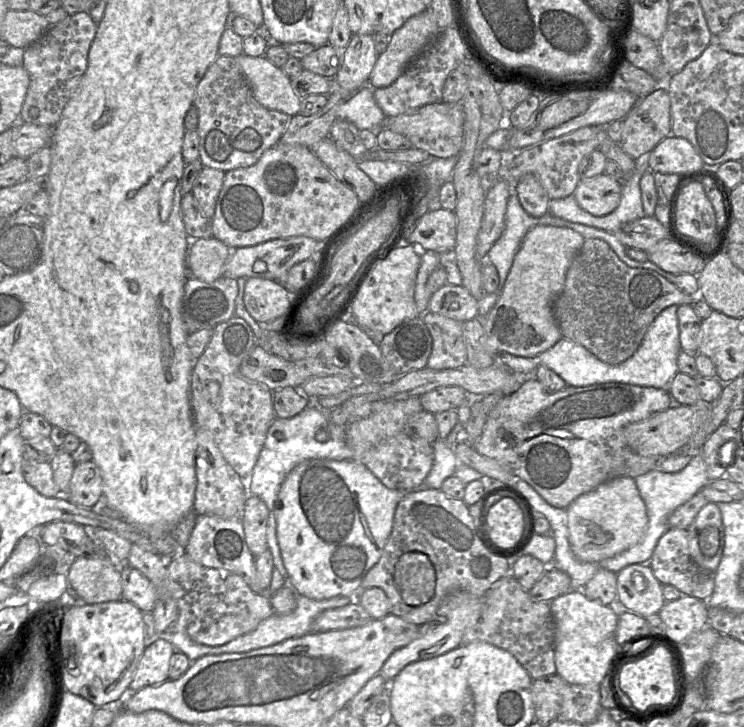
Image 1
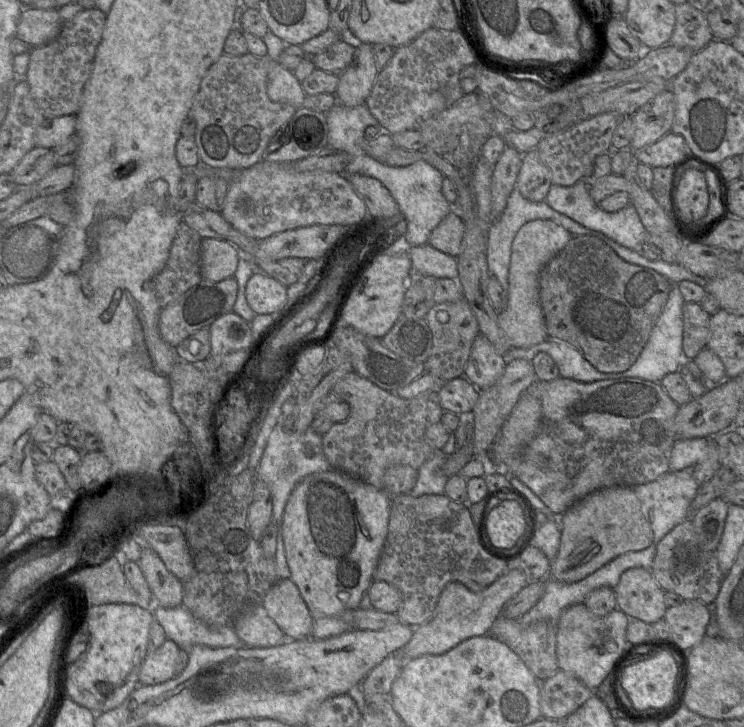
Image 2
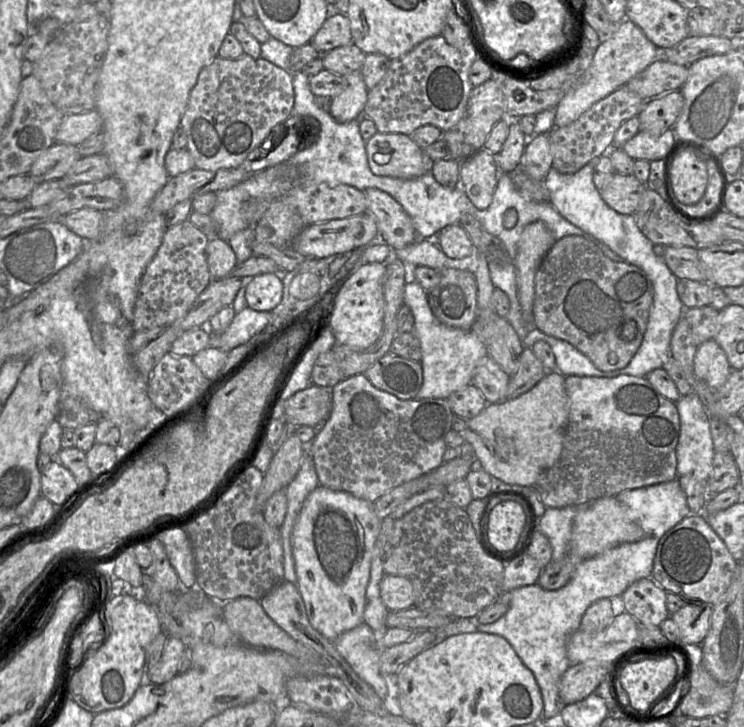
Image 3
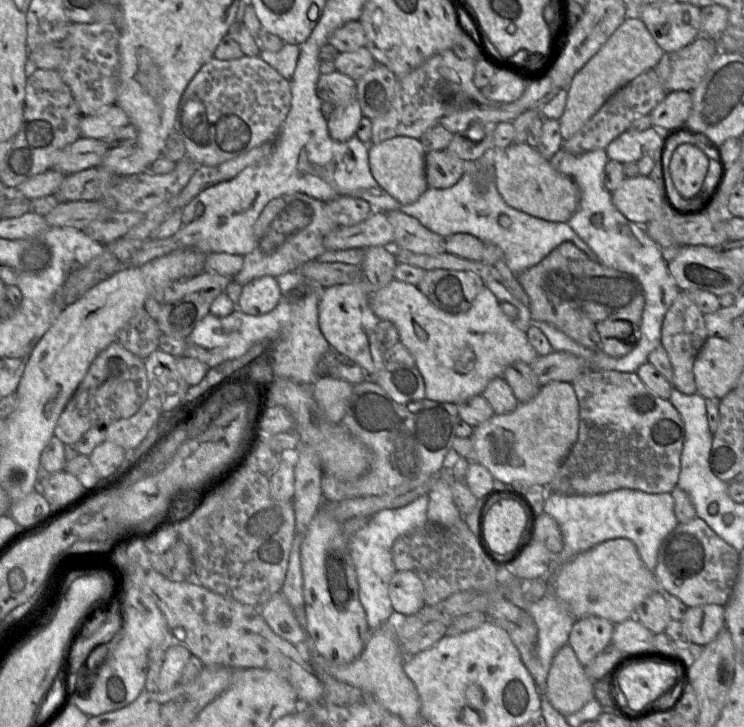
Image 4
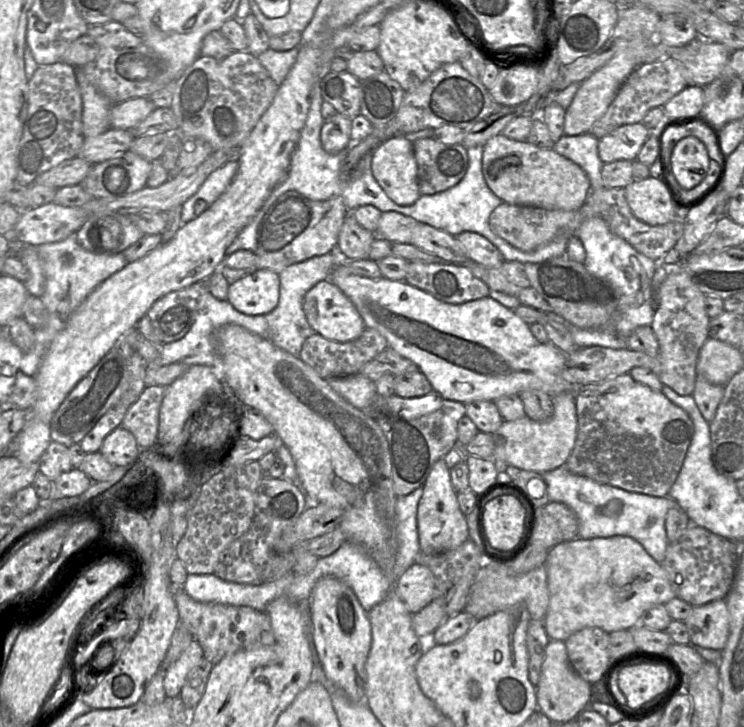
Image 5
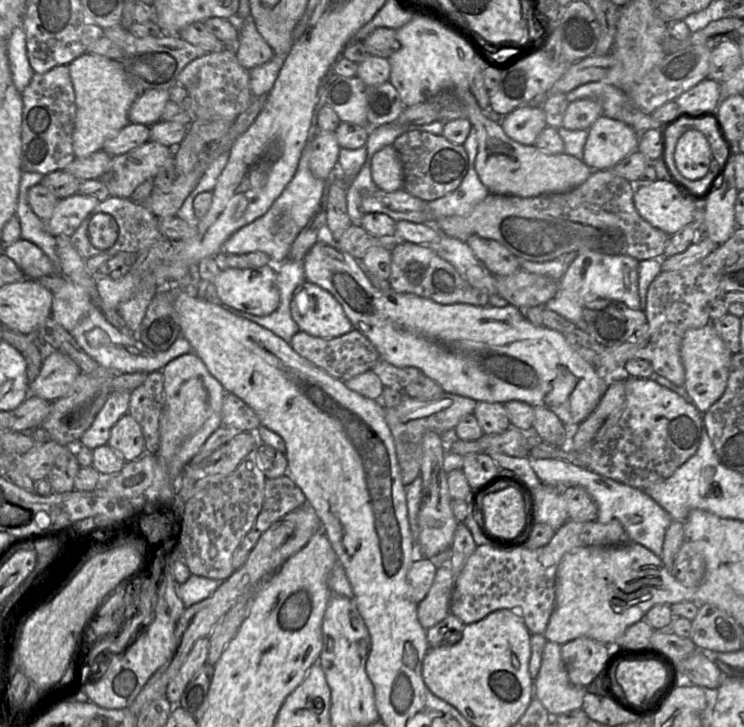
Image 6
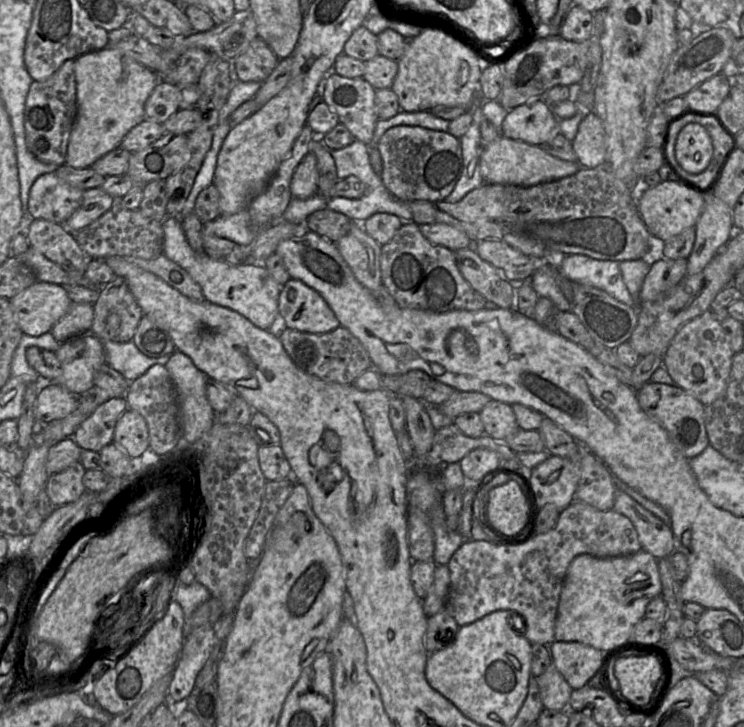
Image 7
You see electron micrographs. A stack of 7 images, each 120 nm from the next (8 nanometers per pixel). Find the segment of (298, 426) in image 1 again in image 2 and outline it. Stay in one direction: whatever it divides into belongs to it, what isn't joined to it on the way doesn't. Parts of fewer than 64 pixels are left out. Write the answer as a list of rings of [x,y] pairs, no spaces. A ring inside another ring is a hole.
[[[276,426],[269,436],[267,445],[261,457],[256,473],[256,479],[263,481],[269,488],[272,495],[272,520],[277,526],[276,539],[276,570],[278,578],[288,579],[291,572],[287,563],[285,546],[282,533],[282,520],[287,501],[295,487],[308,475],[316,472],[324,472],[332,469],[322,448],[322,437],[309,427],[305,432],[285,432]],[[311,446],[313,454],[308,454],[307,447]]]

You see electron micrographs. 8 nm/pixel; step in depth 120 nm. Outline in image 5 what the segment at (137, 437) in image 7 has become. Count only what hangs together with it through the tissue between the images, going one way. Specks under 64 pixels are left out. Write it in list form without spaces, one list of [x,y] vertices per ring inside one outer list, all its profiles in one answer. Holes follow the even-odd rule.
[[[122,426],[106,436],[99,450],[113,466],[133,464],[140,456],[140,451],[133,434]]]

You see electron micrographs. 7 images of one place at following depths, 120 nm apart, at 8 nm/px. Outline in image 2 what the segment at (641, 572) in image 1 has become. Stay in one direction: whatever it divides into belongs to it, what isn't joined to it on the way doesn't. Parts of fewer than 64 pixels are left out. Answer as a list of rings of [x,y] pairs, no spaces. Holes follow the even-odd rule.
[[[634,567],[626,570],[614,591],[617,607],[630,619],[648,624],[664,619],[668,608],[665,591],[656,583],[650,569]]]

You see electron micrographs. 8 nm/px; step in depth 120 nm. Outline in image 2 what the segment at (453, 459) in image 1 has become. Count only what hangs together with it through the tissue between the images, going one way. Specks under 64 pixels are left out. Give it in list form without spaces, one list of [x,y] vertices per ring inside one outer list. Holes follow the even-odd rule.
[[[442,449],[433,450],[431,456],[418,470],[418,479],[409,493],[411,496],[445,494],[444,489],[449,477],[443,473],[443,464],[447,457]]]

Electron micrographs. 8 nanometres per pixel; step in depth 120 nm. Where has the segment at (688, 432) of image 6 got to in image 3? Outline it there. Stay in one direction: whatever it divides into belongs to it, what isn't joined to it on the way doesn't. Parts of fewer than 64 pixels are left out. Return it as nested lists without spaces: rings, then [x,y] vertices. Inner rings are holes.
[[[620,375],[613,378],[566,376],[570,402],[569,422],[557,462],[547,469],[533,488],[547,508],[580,506],[618,493],[677,479],[676,447],[680,419],[676,404],[662,396],[645,377]]]

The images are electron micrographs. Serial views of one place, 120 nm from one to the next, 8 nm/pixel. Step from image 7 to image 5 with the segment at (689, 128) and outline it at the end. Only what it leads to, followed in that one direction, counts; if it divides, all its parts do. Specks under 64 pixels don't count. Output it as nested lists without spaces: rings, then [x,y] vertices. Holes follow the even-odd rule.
[[[696,137],[681,139],[671,154],[671,163],[665,159],[665,178],[674,186],[682,202],[687,202],[687,191],[698,186],[710,168],[709,152]]]

